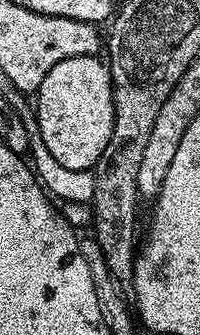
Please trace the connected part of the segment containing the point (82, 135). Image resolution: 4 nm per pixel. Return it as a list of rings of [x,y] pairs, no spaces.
[[[82,55],[58,62],[35,92],[39,129],[45,145],[68,169],[92,170],[112,137],[114,87],[110,66],[100,56]]]

